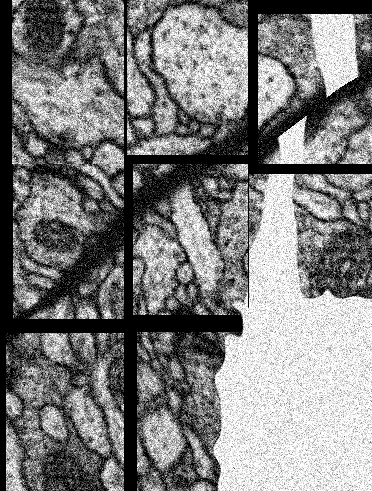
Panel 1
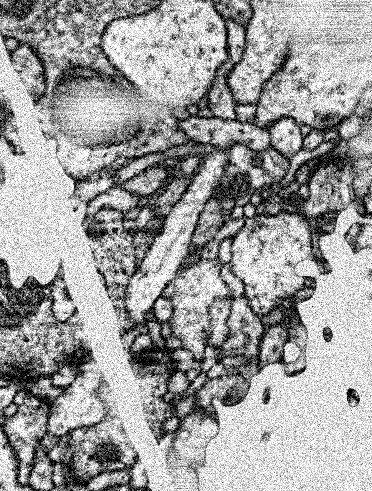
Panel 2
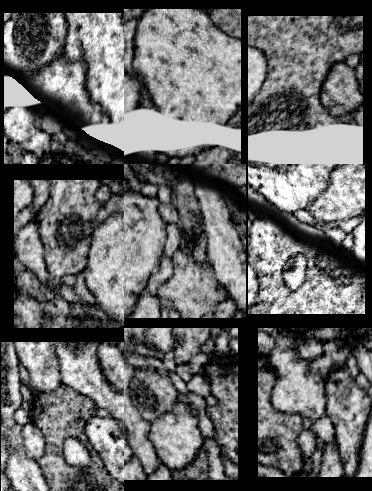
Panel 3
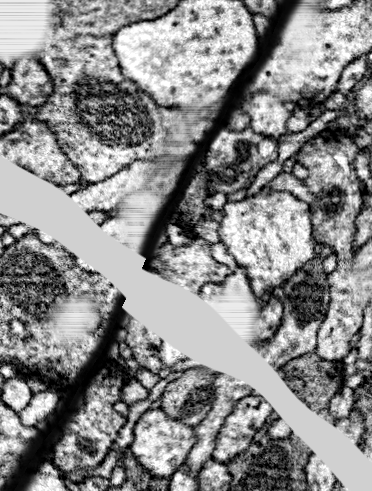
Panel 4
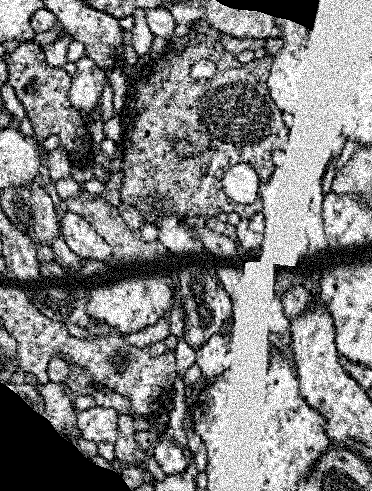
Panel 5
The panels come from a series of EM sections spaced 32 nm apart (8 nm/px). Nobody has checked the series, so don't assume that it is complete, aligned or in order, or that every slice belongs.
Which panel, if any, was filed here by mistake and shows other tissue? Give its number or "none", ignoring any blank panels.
none

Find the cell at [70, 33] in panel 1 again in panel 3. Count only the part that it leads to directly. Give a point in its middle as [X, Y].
[33, 36]

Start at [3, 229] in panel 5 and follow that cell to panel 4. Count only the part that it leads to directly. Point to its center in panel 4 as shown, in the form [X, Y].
[305, 301]

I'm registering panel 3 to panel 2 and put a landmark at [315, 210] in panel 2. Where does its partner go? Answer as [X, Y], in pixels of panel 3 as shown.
[87, 213]

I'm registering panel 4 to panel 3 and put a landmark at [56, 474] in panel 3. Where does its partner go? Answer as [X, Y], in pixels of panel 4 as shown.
[298, 452]

